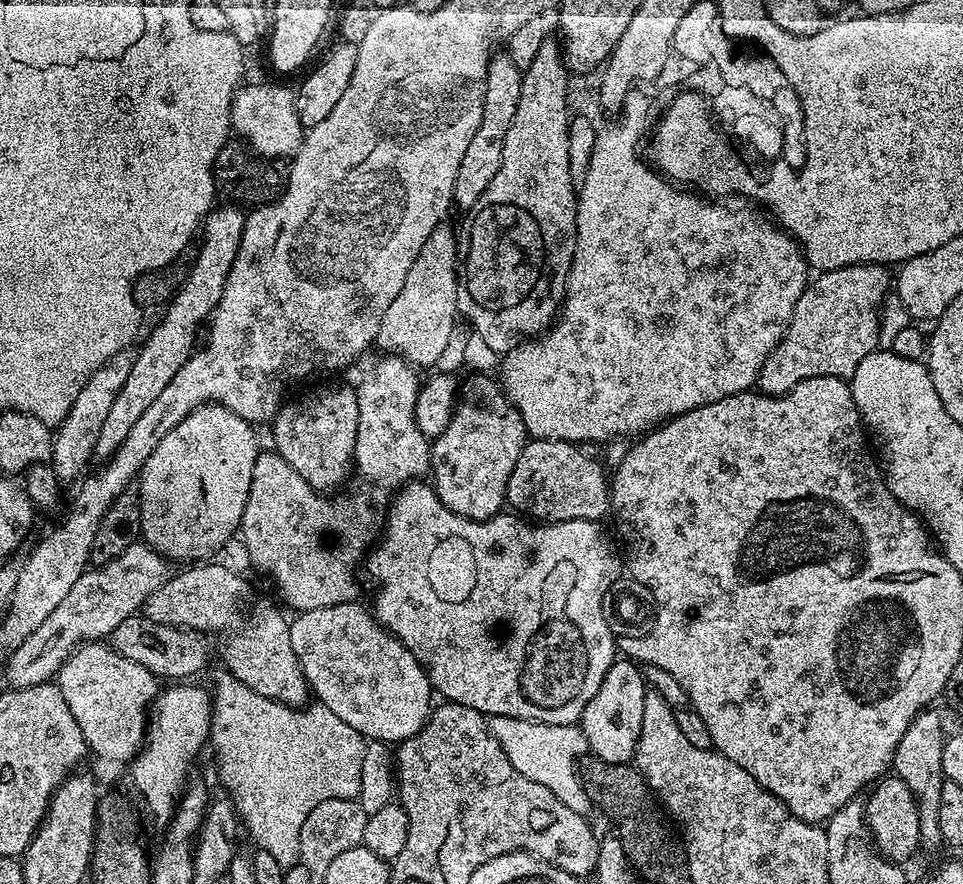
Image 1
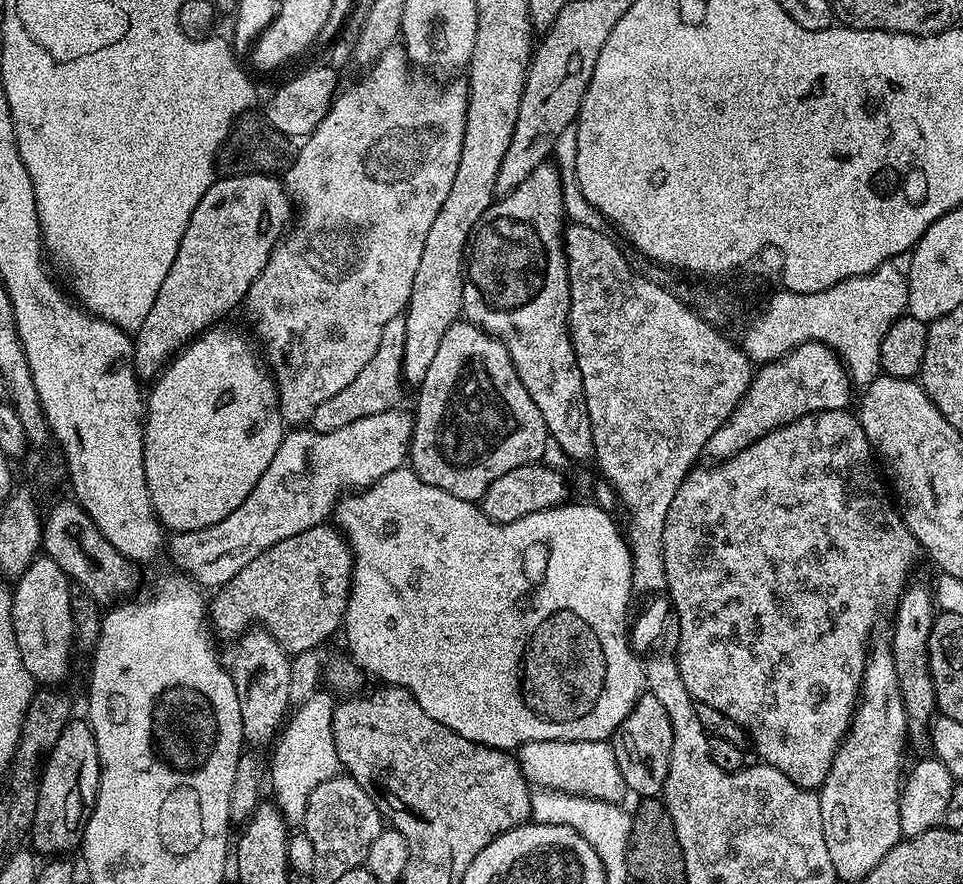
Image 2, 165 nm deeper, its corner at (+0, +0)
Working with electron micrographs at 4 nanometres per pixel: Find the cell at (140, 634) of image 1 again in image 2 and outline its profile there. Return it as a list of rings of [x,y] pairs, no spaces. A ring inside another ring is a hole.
[[[325,522],[294,538],[282,538],[270,550],[262,550],[246,570],[238,570],[210,600],[210,624],[221,641],[235,641],[253,626],[262,626],[289,654],[319,649],[323,640],[341,631],[344,616],[348,613],[348,599],[352,589],[352,547],[339,528]]]

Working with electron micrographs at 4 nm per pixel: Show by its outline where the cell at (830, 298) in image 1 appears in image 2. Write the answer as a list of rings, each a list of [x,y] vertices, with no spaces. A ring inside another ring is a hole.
[[[799,344],[793,352],[787,352],[780,360],[772,360],[755,369],[752,385],[746,390],[744,401],[734,414],[706,442],[703,455],[712,462],[728,460],[734,454],[746,450],[758,438],[786,426],[803,416],[826,410],[847,409],[852,400],[852,377],[840,357],[825,344]]]

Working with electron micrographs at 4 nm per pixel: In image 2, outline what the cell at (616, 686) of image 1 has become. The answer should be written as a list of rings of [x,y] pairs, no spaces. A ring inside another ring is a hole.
[[[650,694],[640,696],[630,714],[626,714],[616,733],[610,737],[610,743],[628,792],[637,792],[640,798],[659,797],[668,777],[670,750],[674,746],[674,730],[670,730],[670,717],[666,715],[662,702]]]

